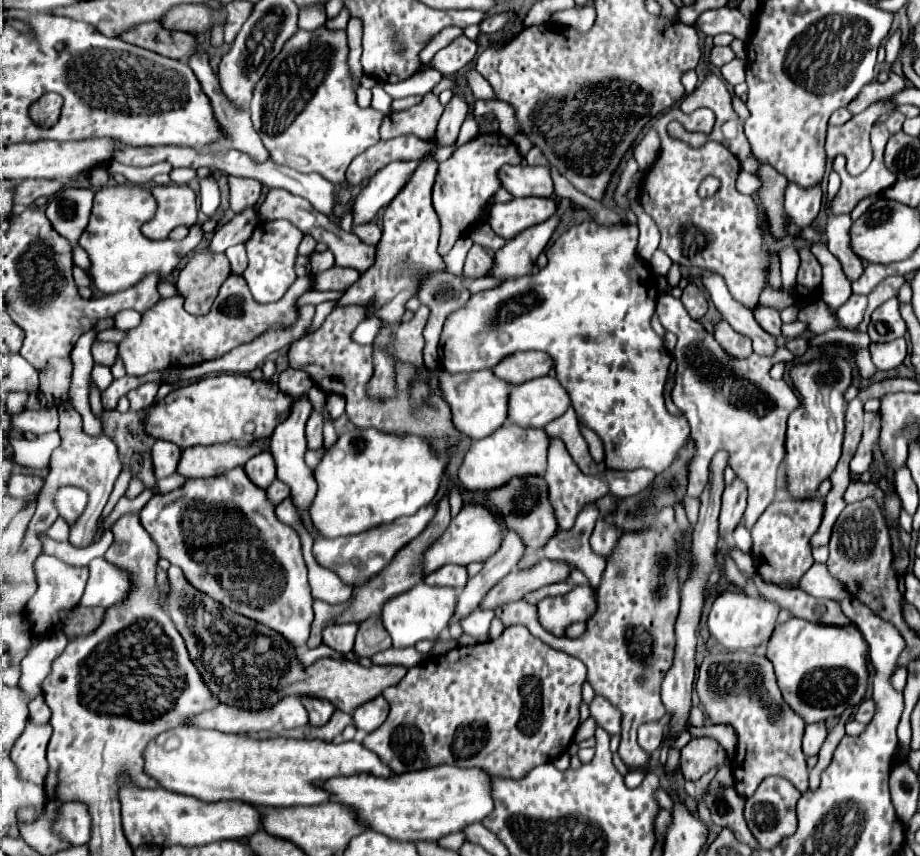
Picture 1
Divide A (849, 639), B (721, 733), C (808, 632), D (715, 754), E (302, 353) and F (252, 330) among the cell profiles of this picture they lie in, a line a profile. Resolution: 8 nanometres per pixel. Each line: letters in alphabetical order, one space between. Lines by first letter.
A C
B
D
E
F

